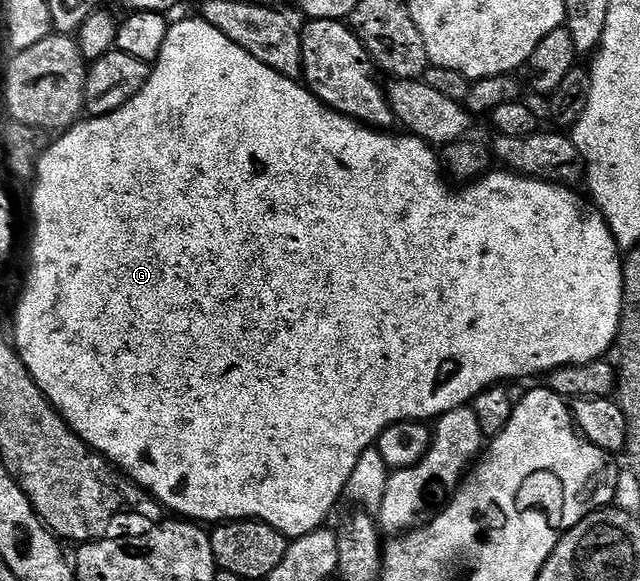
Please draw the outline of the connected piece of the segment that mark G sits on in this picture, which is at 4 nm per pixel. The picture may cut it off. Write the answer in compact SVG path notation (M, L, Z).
M201 18L180 20L169 27L160 56L151 65L146 86L142 86L139 94L130 98L126 106L114 110L109 116L84 118L81 123L84 128L76 128L76 132L59 133L45 150L44 164L40 164L40 192L36 192L36 272L32 272L28 296L24 296L24 304L20 304L20 342L16 345L17 351L22 354L24 362L28 361L27 367L32 368L32 376L44 384L44 392L48 392L48 396L60 404L60 409L64 408L64 416L76 424L79 432L84 432L84 440L92 440L95 448L104 448L112 460L124 464L125 470L136 476L139 488L159 500L167 511L169 508L177 512L180 515L177 517L203 522L208 526L230 520L261 520L277 528L286 537L305 536L325 527L327 520L324 519L335 510L340 496L342 500L345 495L350 474L354 474L354 466L358 466L358 458L362 458L367 448L375 445L391 424L403 424L406 420L432 422L453 412L455 408L471 405L476 395L487 388L505 382L524 382L528 380L527 376L543 377L555 368L602 360L609 355L607 352L613 351L622 318L624 262L621 249L616 247L616 239L600 209L589 203L583 195L580 197L576 190L563 184L531 180L529 176L518 176L507 170L489 171L479 180L465 183L461 192L455 192L448 188L447 179L440 180L442 165L433 145L411 134L388 136L392 134L369 128L366 124L335 112L333 108L327 108L303 83L263 65L253 54L242 50L241 46L226 38L221 30L216 30Z

